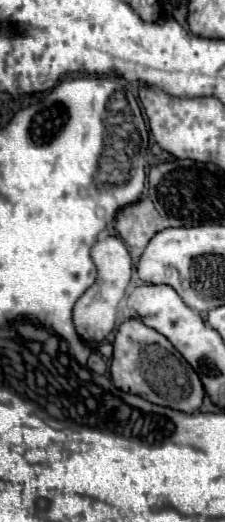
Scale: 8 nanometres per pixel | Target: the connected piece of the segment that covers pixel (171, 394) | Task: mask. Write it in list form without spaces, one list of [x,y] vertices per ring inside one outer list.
[[[128,319],[118,327],[114,337],[114,357],[110,363],[110,377],[114,385],[126,393],[144,397],[150,403],[194,413],[202,405],[204,389],[196,371],[174,349],[174,345],[156,329],[144,325],[140,319]]]

